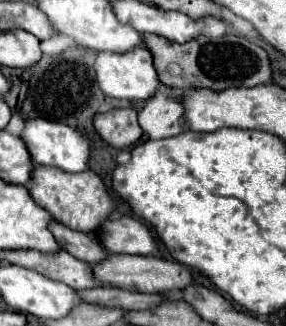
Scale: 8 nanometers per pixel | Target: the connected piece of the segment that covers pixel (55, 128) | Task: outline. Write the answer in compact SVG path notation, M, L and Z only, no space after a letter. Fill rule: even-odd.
M31 119L31 121L25 123L21 139L25 141L33 161L39 163L39 165L59 167L67 173L83 173L83 171L89 169L89 157L91 157L89 141L77 129L73 129L65 123L53 123L53 121L45 121L45 119Z

